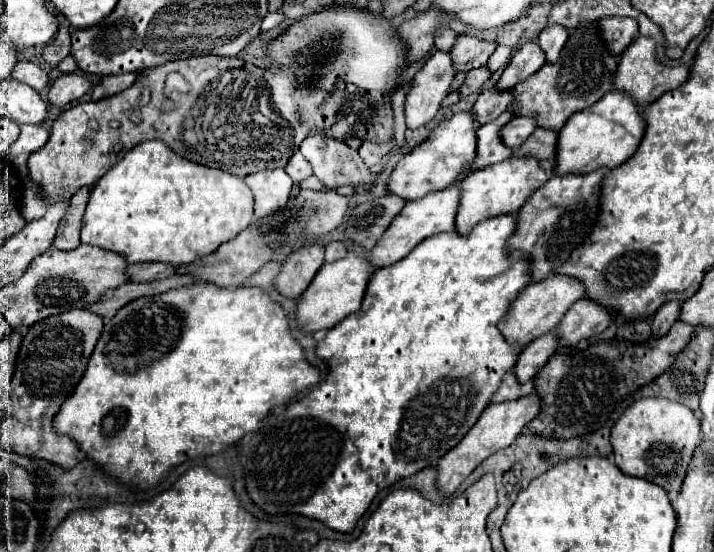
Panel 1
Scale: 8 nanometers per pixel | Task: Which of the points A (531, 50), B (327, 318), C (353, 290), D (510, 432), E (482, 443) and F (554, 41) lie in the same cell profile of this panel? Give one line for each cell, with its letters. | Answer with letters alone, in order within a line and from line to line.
A
B C
D E
F

